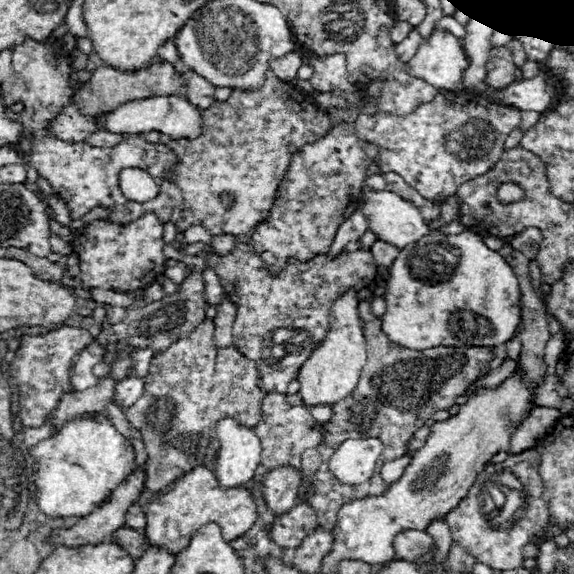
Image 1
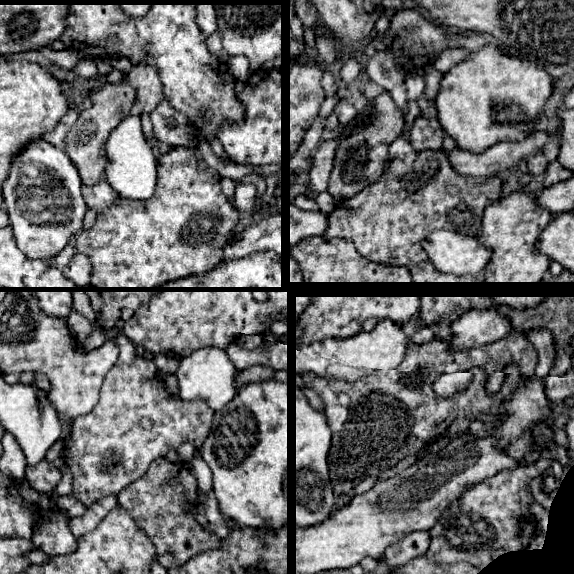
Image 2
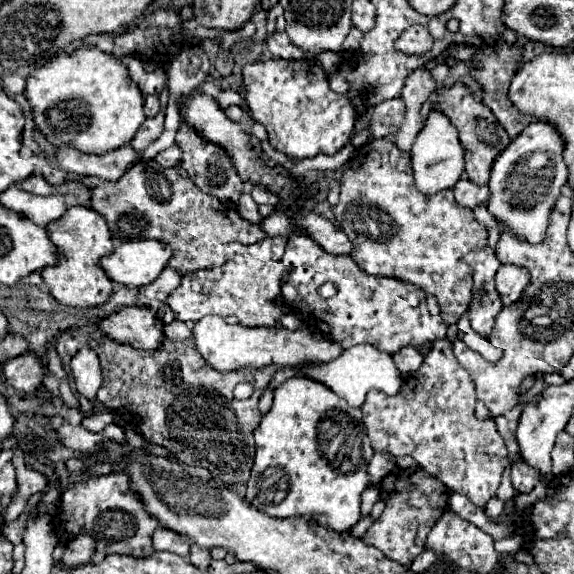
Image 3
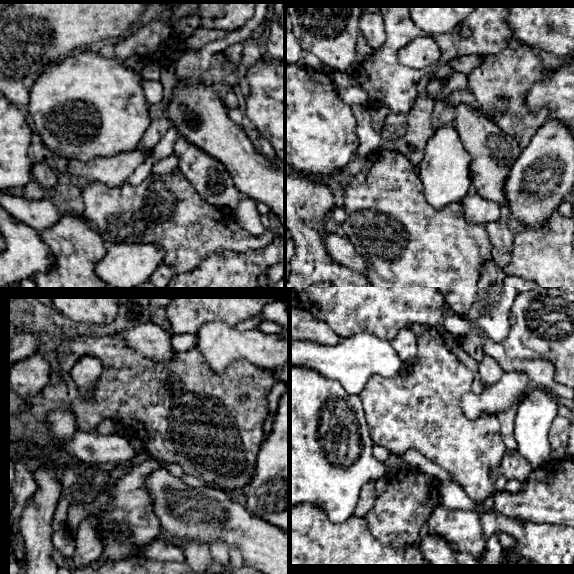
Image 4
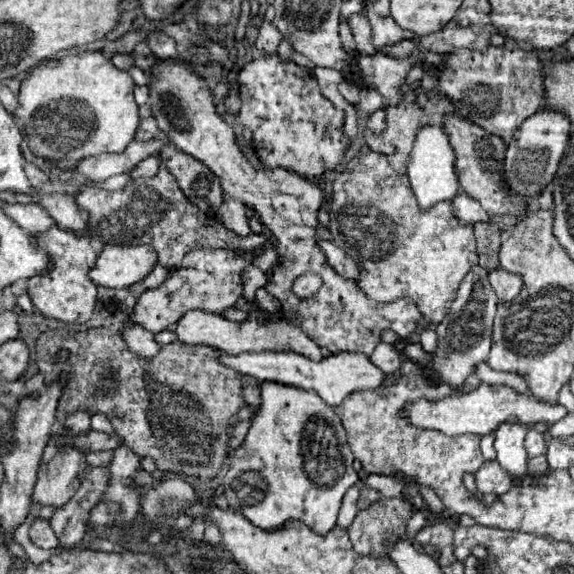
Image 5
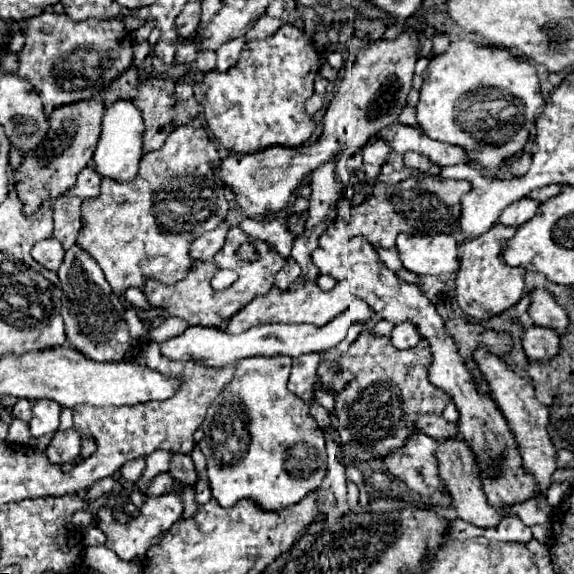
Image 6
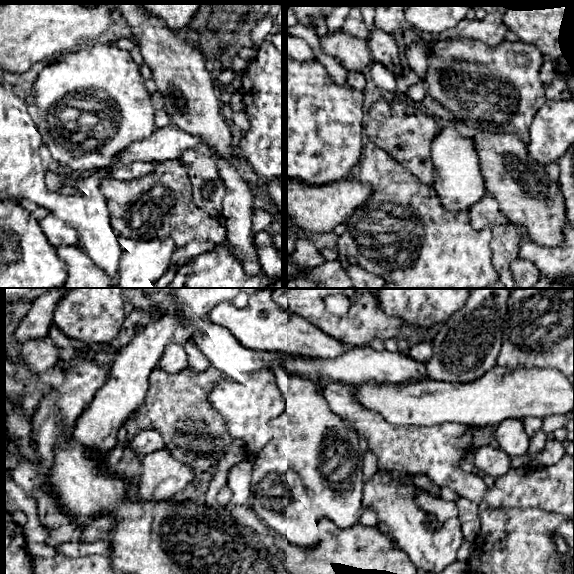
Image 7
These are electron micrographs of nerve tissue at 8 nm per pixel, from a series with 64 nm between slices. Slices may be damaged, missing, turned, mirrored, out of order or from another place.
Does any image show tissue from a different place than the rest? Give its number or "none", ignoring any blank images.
none

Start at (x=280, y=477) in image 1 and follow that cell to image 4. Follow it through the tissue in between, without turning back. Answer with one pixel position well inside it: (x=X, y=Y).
(x=148, y=340)

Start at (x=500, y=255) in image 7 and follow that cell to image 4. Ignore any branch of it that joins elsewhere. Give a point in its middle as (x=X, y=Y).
(x=502, y=236)

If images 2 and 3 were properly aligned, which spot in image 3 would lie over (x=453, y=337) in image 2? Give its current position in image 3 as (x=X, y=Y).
(x=143, y=329)

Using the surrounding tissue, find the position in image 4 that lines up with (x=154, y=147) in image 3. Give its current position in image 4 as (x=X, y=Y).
(x=157, y=154)

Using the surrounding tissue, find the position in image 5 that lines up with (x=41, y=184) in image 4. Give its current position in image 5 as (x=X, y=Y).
(x=29, y=184)

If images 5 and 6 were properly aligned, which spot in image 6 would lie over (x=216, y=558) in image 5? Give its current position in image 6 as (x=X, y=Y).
(x=336, y=546)

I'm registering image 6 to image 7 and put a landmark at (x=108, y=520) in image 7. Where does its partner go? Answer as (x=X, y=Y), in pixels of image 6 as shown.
(x=465, y=503)

